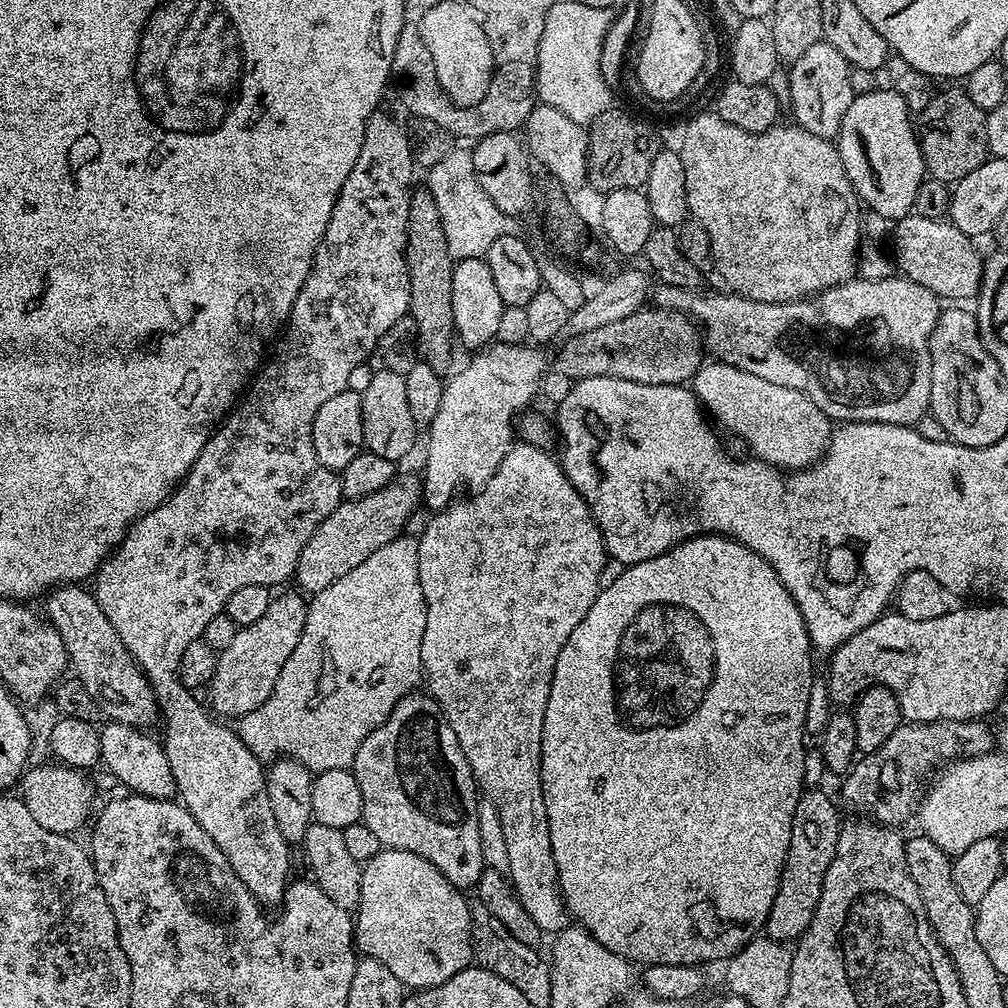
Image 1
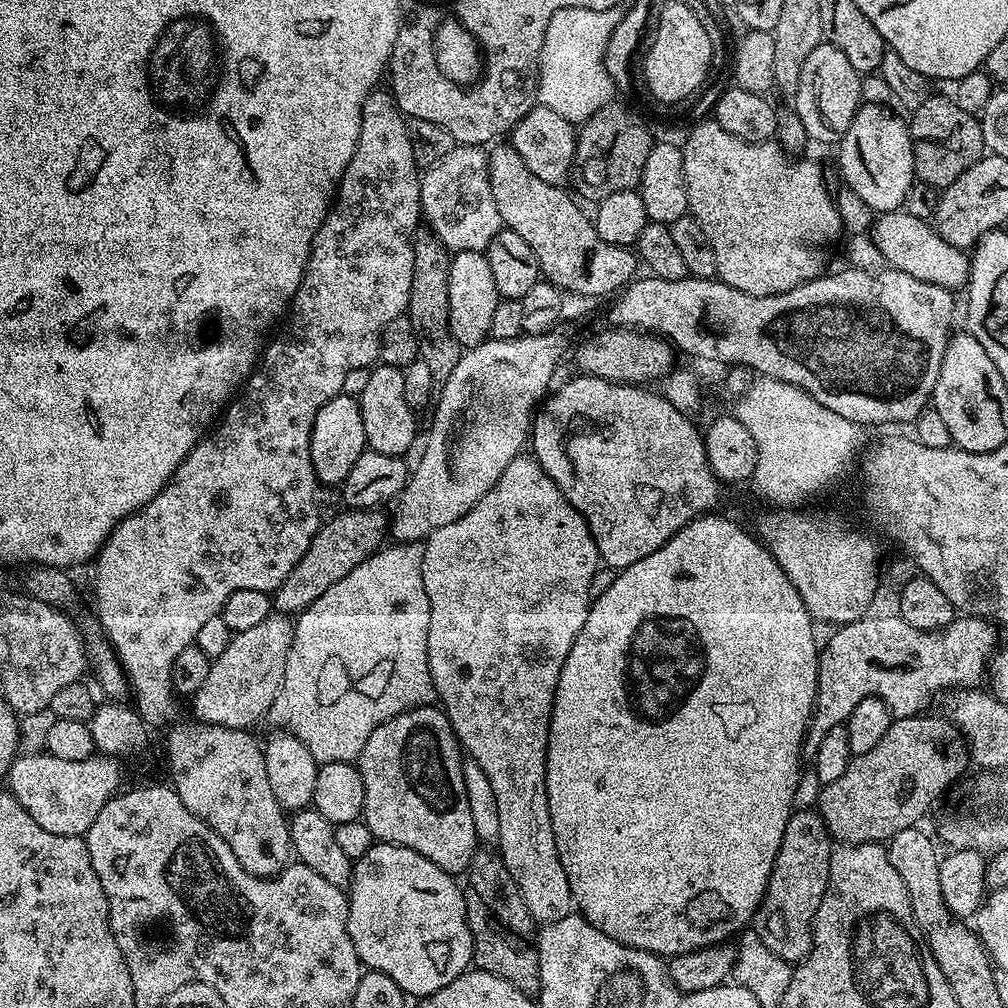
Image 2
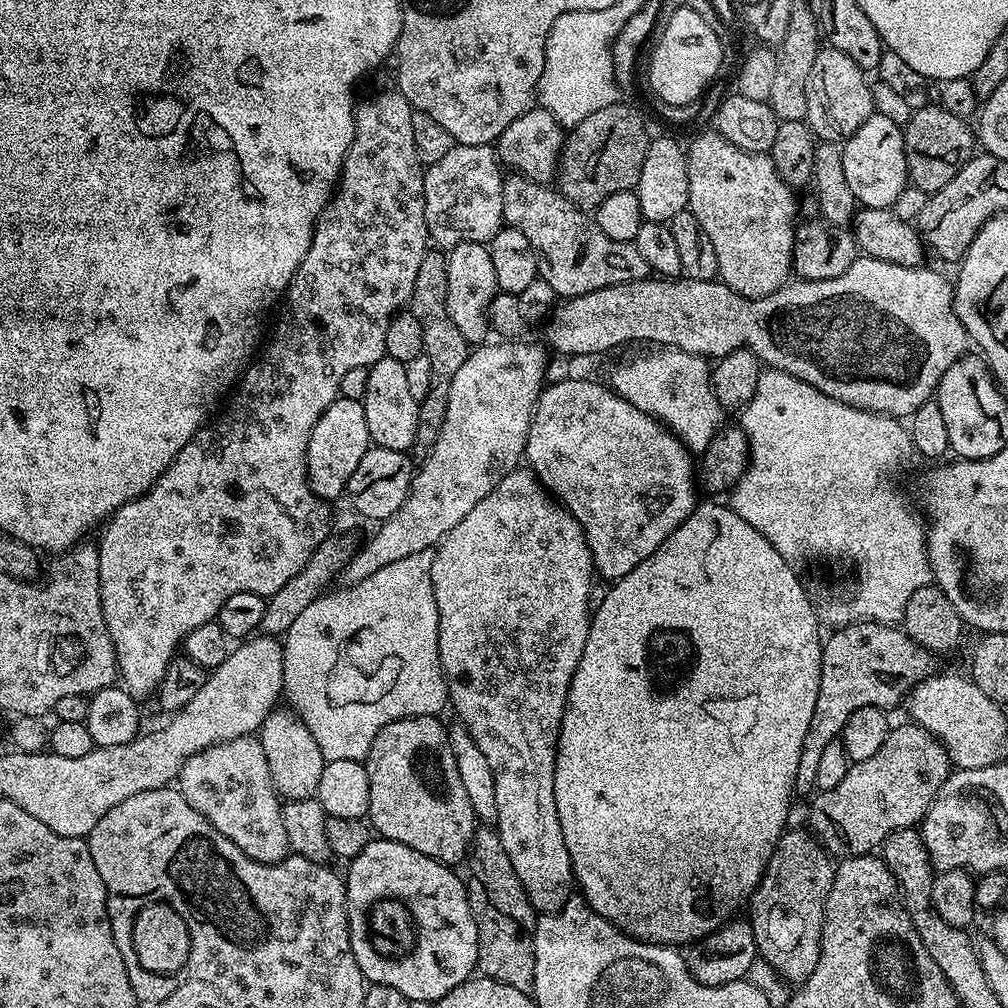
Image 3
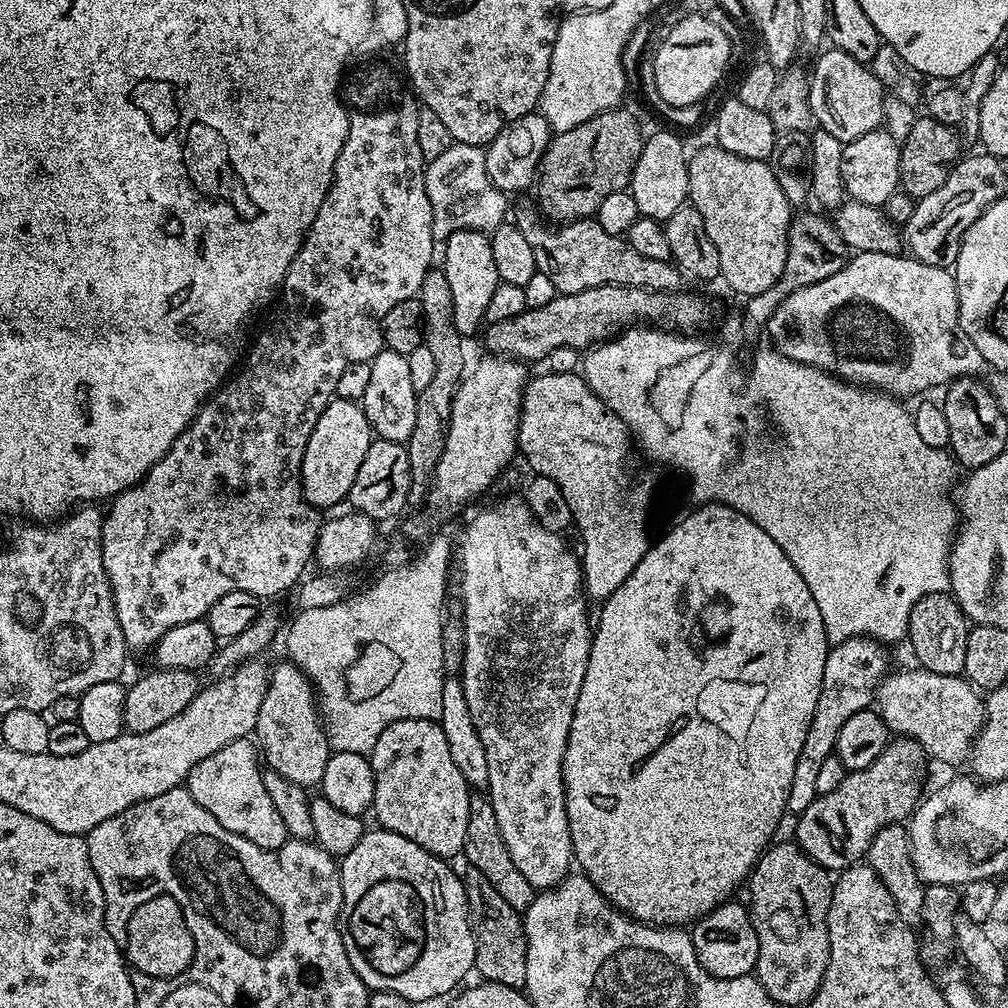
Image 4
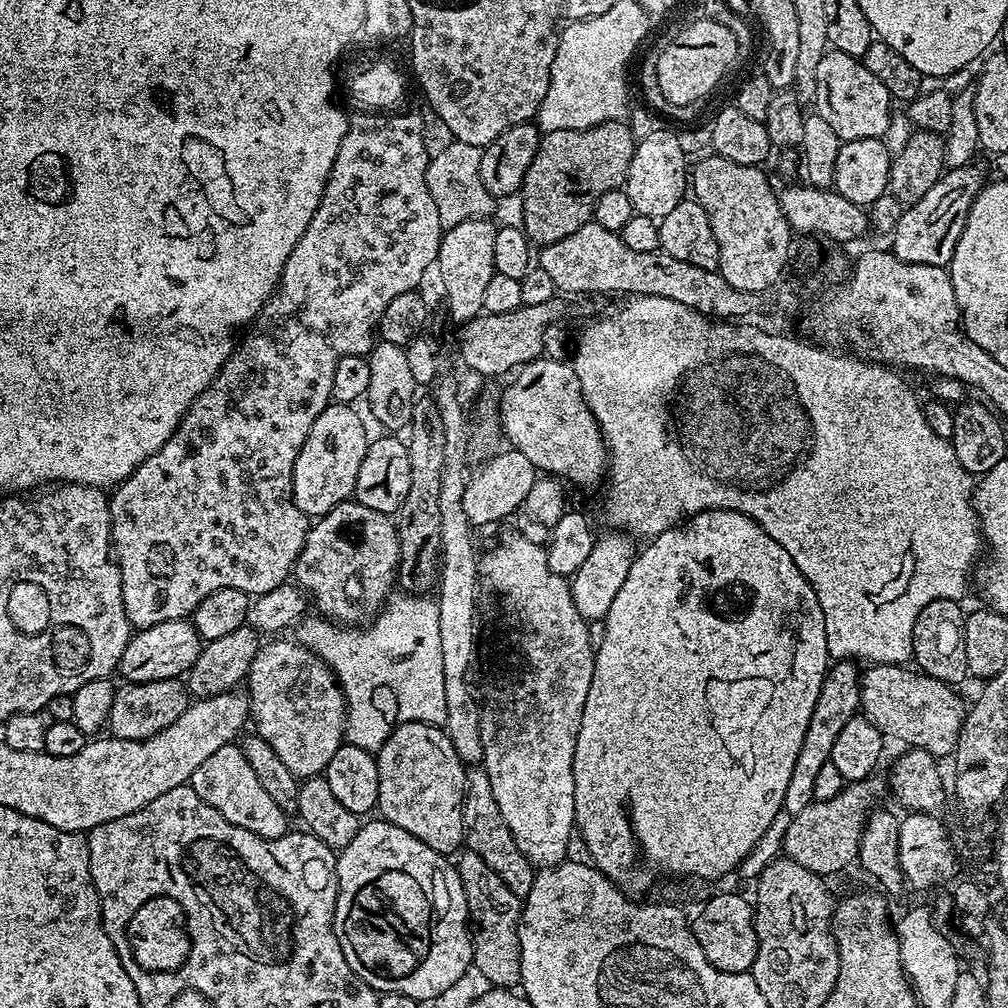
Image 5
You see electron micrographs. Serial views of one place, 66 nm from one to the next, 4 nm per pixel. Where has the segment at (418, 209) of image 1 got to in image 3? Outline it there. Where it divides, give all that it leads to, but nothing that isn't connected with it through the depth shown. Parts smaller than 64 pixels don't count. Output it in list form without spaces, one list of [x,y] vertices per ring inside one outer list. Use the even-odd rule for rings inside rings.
[[[429,250],[422,258],[422,266],[418,266],[418,274],[414,277],[414,290],[410,301],[410,310],[414,318],[418,318],[418,326],[422,326],[422,342],[426,358],[430,358],[430,390],[426,390],[426,398],[419,400],[418,430],[414,452],[424,458],[438,440],[442,422],[446,421],[447,398],[449,397],[451,379],[461,369],[470,353],[470,345],[462,334],[458,334],[458,326],[450,322],[450,314],[446,314],[446,266],[448,257],[443,251]]]

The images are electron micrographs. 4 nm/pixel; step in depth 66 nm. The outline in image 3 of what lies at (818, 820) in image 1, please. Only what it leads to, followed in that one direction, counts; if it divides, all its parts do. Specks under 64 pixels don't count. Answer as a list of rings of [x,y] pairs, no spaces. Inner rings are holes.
[[[788,828],[776,844],[760,885],[750,897],[750,923],[759,955],[786,982],[803,982],[818,966],[826,898],[834,882],[833,857],[804,828]]]

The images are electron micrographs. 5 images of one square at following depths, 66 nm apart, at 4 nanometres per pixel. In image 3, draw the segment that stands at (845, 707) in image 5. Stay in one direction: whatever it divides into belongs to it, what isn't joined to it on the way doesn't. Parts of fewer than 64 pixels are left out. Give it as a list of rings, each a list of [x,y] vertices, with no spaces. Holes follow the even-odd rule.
[[[862,620],[837,627],[833,632],[836,633],[822,644],[818,702],[814,702],[814,718],[810,718],[806,742],[802,742],[802,758],[796,775],[796,792],[800,794],[811,793],[816,788],[814,777],[818,774],[822,753],[829,742],[843,733],[854,710],[862,706],[892,710],[899,700],[901,703],[907,697],[917,682],[933,671],[933,653],[921,644],[915,644],[904,633],[903,627]]]

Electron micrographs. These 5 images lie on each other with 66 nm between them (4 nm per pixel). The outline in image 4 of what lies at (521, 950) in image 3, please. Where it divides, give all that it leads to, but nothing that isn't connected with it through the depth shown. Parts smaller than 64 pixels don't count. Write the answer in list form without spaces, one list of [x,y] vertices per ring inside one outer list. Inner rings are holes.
[[[468,866],[465,867],[465,872],[462,872],[464,881],[464,893],[468,899],[468,915],[472,922],[472,933],[476,939],[476,962],[474,965],[475,971],[481,972],[483,979],[490,984],[501,984],[502,986],[510,986],[511,988],[523,989],[526,982],[526,934],[524,933],[524,921],[521,913],[510,910],[510,916],[506,914],[496,914],[494,910],[494,902],[490,900],[490,892],[484,890],[486,878],[482,878],[482,870]]]

